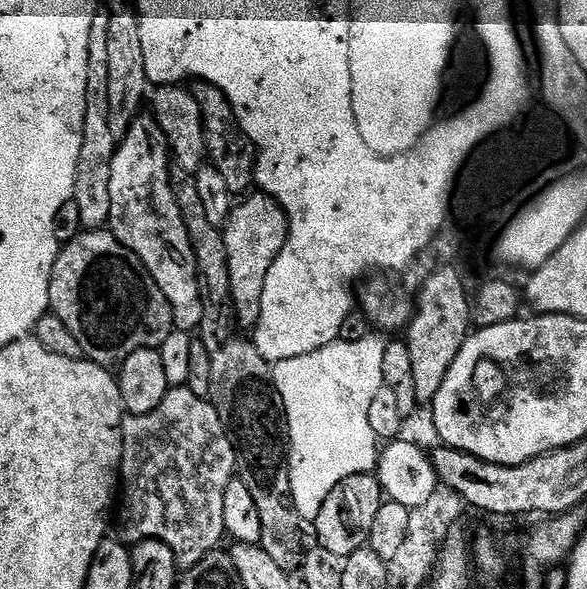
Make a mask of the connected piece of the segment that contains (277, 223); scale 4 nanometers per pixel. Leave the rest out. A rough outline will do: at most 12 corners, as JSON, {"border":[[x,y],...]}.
{"border":[[269,195],[242,198],[223,228],[236,326],[256,327],[289,236]]}

